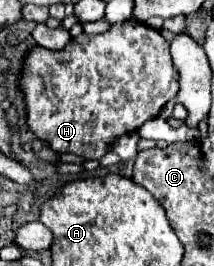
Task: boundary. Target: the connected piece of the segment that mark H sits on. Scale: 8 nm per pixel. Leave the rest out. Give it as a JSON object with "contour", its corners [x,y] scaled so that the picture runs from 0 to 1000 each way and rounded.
{"contour":[[[631,68],[547,83],[481,128],[369,128],[276,188],[154,180],[107,241],[98,338],[126,391],[126,466],[173,519],[220,534],[257,571],[350,571],[407,602],[481,594],[519,541],[612,496],[640,496],[678,459],[743,436],[752,406],[808,376],[836,346],[836,278],[818,271],[790,158],[743,113],[715,113],[678,83]]]}

